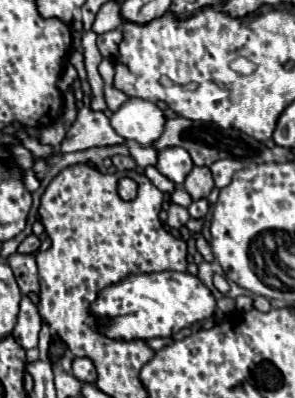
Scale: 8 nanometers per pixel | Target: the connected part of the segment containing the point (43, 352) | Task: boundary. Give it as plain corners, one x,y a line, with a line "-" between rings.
43,325
39,333
39,359
47,361
49,359
49,327

